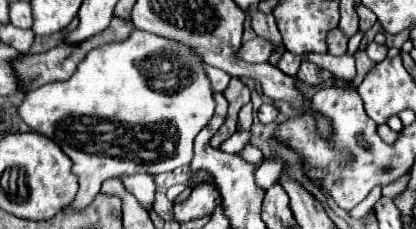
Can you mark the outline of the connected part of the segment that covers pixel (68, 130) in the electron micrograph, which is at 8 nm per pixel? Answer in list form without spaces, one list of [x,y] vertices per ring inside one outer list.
[[[137,28],[123,42],[111,42],[91,50],[79,62],[77,72],[69,80],[51,82],[27,92],[19,106],[23,122],[35,132],[51,138],[73,160],[73,172],[79,176],[79,192],[67,208],[77,212],[85,210],[93,202],[107,178],[139,172],[163,174],[179,166],[189,166],[193,158],[193,140],[201,128],[207,126],[213,110],[213,88],[201,56],[181,42]]]

